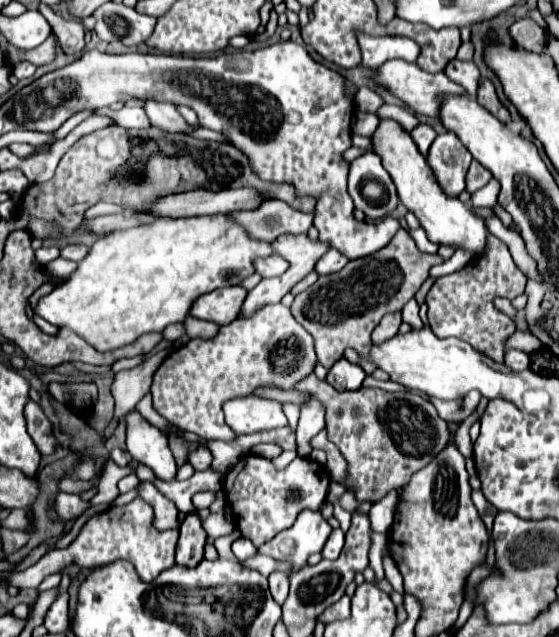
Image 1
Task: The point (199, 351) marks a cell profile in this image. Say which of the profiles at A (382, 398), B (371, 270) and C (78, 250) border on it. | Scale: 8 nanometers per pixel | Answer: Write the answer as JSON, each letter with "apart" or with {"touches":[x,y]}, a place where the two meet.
{"A":{"touches":[303,378]},"B":{"touches":[307,331]},"C":"apart"}

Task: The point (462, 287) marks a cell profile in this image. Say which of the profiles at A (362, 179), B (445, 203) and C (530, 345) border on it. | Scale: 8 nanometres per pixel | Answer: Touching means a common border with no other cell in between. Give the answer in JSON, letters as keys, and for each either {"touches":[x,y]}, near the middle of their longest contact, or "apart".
{"A":"apart","B":{"touches":[485,250]},"C":{"touches":[508,337]}}

